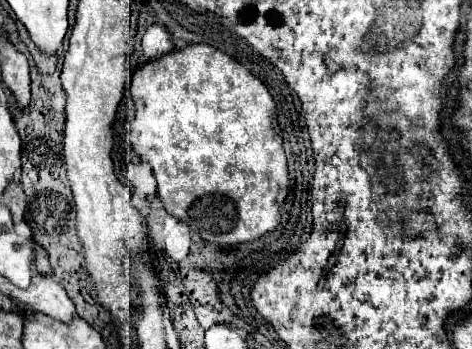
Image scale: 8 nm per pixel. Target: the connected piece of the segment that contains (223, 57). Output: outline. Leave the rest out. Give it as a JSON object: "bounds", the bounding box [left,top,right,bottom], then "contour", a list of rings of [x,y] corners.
{"bounds":[126,43,288,245],"contour":[[[198,43],[198,45],[186,45],[184,49],[174,49],[158,59],[140,63],[140,67],[134,71],[132,77],[132,87],[130,87],[130,95],[134,101],[134,119],[128,123],[128,133],[126,133],[126,143],[134,149],[134,153],[152,165],[154,177],[158,181],[158,195],[164,201],[164,209],[178,217],[180,221],[188,223],[190,229],[194,229],[202,239],[218,243],[218,245],[236,245],[236,243],[244,243],[244,241],[252,241],[262,237],[264,233],[272,231],[278,225],[280,219],[280,207],[286,199],[286,191],[288,191],[288,169],[286,169],[286,155],[284,155],[284,147],[282,147],[282,137],[278,131],[278,123],[276,123],[276,105],[272,95],[268,93],[266,85],[256,79],[242,63],[238,63],[234,57],[226,55],[224,51]]]}

